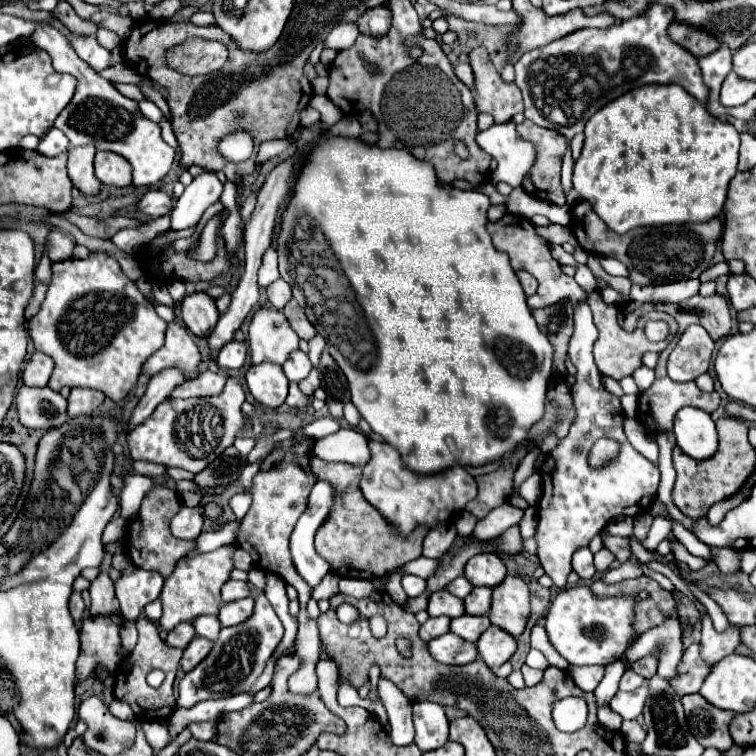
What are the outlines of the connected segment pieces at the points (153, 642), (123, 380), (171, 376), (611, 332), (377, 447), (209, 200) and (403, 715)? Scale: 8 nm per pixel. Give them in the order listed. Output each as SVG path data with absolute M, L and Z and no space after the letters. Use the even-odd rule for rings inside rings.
M138 618L136 620L136 630L138 630L138 644L134 648L134 652L130 656L124 656L120 666L116 668L116 684L114 684L114 696L116 700L122 700L126 704L132 706L136 718L140 722L154 722L154 718L166 718L170 716L170 712L174 710L176 706L176 698L174 698L174 692L172 692L172 684L174 684L174 678L176 678L176 670L178 670L178 662L182 658L182 650L178 648L172 648L168 646L160 634L158 634L158 628L156 624L152 624L150 620L146 618ZM150 670L162 670L166 674L166 680L160 688L150 688L146 684L146 674Z
M90 252L88 258L68 258L52 264L52 282L38 314L28 322L28 332L34 348L48 354L54 360L54 372L48 386L60 390L62 386L88 386L106 394L112 402L120 402L136 386L144 362L164 346L164 334L168 324L154 312L154 304L148 302L138 286L122 272L114 256L106 252Z
M164 368L160 370L158 374L154 374L148 382L148 388L146 388L146 394L140 398L132 418L130 418L130 424L128 424L128 430L132 430L136 424L142 424L152 412L154 408L164 402L166 398L170 398L172 390L176 386L180 386L182 382L186 382L188 376L184 374L184 370L180 368Z
M598 290L588 296L588 304L590 304L592 314L594 314L594 324L596 324L598 332L600 332L600 336L598 336L596 344L594 344L594 360L596 360L596 366L600 368L600 372L602 372L604 376L610 376L610 378L614 378L614 380L622 380L622 378L626 378L626 376L632 376L634 370L642 365L642 356L648 352L648 350L660 354L678 332L676 320L669 314L657 310L651 311L639 319L636 328L638 330L634 330L633 332L622 330L622 328L618 326L618 320L616 319L618 308L612 306L612 304L604 304L604 300L602 300L602 296L600 296ZM658 319L665 321L669 325L670 330L664 342L653 343L646 338L644 326L649 320Z
M370 440L370 452L372 458L364 466L364 476L360 482L362 494L404 536L420 524L434 526L436 522L460 514L464 510L464 504L476 498L476 482L460 466L450 466L438 474L422 476L408 470L400 458L400 452L386 442Z
M204 172L186 186L184 194L178 198L176 208L172 210L170 230L184 230L198 224L200 216L208 206L218 202L222 194L222 182L216 178L214 172Z
M386 678L378 680L378 692L382 696L382 702L386 706L388 718L390 718L390 740L396 746L408 746L414 742L414 724L412 724L412 702L402 694L402 690L396 688Z

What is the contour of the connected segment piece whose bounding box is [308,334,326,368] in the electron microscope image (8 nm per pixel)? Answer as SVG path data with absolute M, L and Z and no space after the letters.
M318 334L318 336L312 338L308 344L310 344L310 362L314 364L314 368L318 368L318 364L320 364L320 354L324 352L326 342L324 342L324 338Z

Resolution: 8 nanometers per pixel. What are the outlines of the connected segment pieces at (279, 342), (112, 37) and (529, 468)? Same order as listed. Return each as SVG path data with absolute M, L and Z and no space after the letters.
M258 308L248 330L252 362L284 364L298 350L298 334L290 328L286 316L274 308Z
M98 28L98 32L96 32L96 40L106 48L106 50L112 50L112 48L116 48L118 46L118 34L114 34L112 30L108 30L108 28Z
M540 440L536 442L536 446L528 452L528 456L522 460L522 464L518 466L518 470L516 470L516 474L514 474L514 488L518 488L522 482L530 476L530 474L534 474L534 464L536 464L536 456L538 456L538 444L540 444Z

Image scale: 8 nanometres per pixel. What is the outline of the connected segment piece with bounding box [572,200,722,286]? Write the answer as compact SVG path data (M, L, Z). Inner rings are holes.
M582 200L572 208L572 232L578 234L580 244L588 252L620 260L630 270L630 280L634 284L652 286L652 284L698 278L704 270L708 270L712 266L716 242L722 236L722 220L716 216L708 222L634 228L624 236L618 236L598 218L590 202Z

